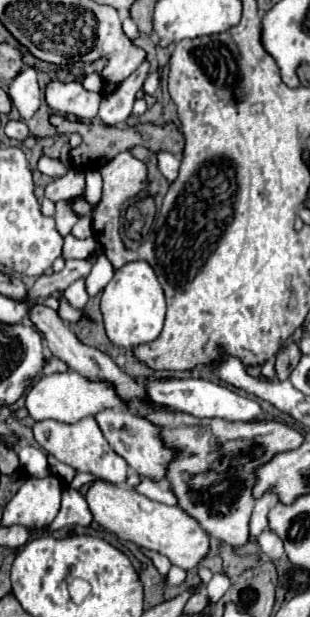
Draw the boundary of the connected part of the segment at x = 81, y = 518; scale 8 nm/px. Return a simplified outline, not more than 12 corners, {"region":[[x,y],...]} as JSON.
{"region":[[64,487],[62,507],[48,529],[88,527],[92,513],[84,497]]}

